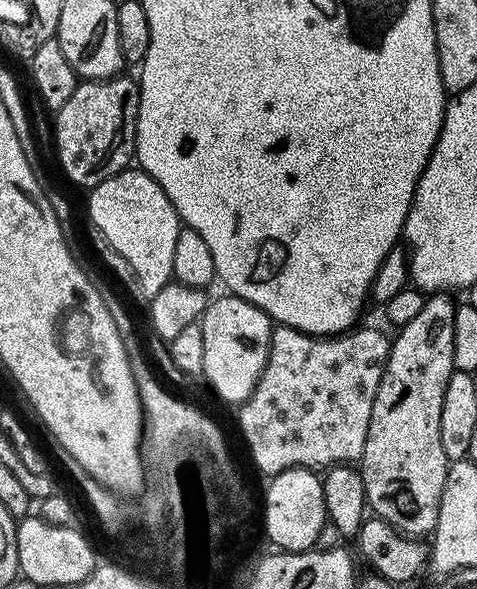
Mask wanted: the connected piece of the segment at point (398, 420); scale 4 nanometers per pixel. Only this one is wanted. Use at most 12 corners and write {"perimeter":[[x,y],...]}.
{"perimeter":[[457,304],[391,340],[358,470],[375,518],[436,529]]}

